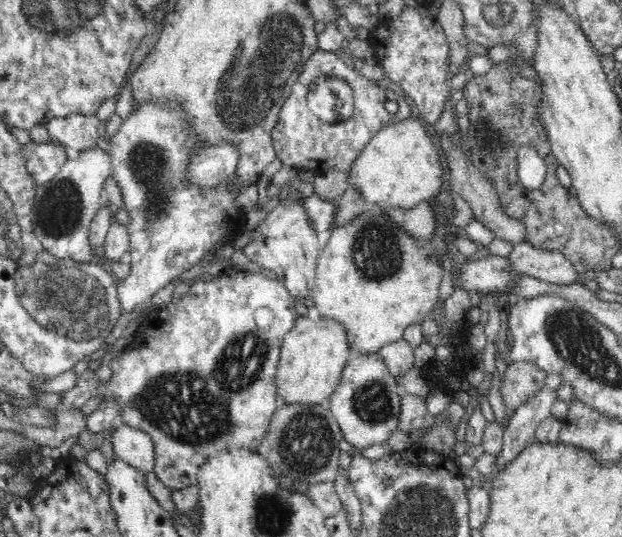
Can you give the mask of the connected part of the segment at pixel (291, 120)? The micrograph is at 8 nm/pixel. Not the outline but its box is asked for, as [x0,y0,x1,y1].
[273,49,411,174]

